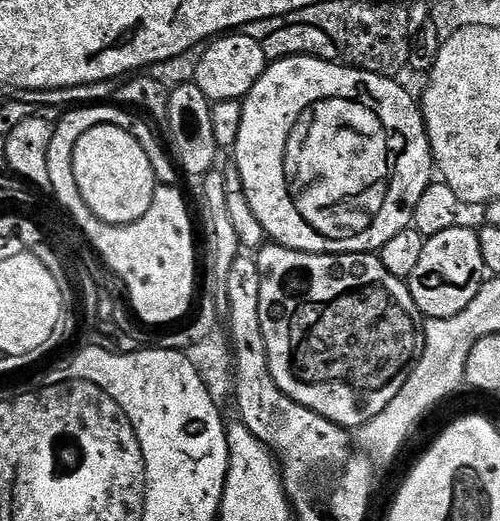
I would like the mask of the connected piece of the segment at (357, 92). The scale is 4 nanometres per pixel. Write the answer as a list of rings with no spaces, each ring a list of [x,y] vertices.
[[[293,56],[287,60],[267,63],[262,79],[256,82],[256,86],[252,86],[252,90],[242,100],[244,118],[240,118],[240,138],[236,138],[236,146],[232,149],[232,164],[244,182],[252,212],[256,214],[256,218],[260,218],[260,226],[264,226],[267,237],[273,243],[283,244],[297,252],[377,253],[386,245],[388,238],[396,238],[400,230],[413,225],[416,202],[420,202],[420,194],[424,194],[424,190],[432,183],[436,169],[419,101],[415,93],[413,96],[404,85],[397,84],[398,82],[389,76],[365,72],[342,62],[318,60],[314,56]]]

